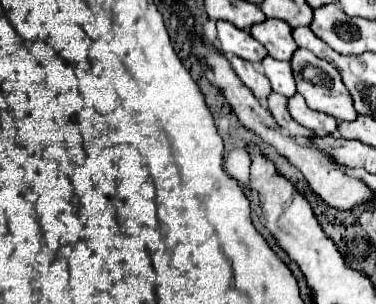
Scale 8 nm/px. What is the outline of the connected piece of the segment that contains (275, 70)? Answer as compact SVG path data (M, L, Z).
M267 58L261 62L267 78L271 80L271 86L275 92L291 98L295 94L295 78L293 78L293 70L289 62L279 62L275 58Z

